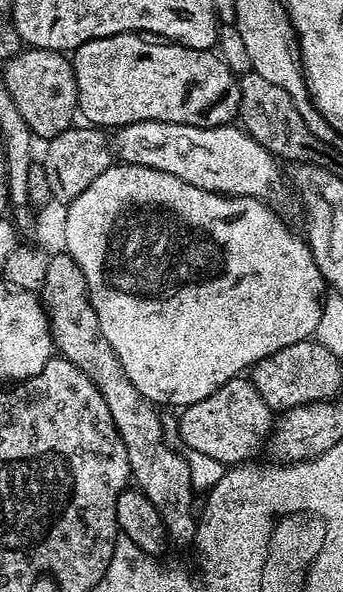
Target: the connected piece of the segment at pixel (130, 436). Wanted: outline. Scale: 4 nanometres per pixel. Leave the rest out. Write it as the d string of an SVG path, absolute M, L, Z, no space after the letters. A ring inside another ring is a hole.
M60 252L50 257L39 297L49 317L49 331L53 333L56 353L82 370L95 384L95 388L99 388L103 400L107 400L107 412L111 412L111 420L123 440L123 448L127 448L129 472L136 489L142 490L147 500L155 504L155 512L159 512L163 520L168 541L178 542L181 546L189 542L190 545L197 537L198 519L195 510L193 514L195 491L188 464L180 453L176 454L169 447L172 445L166 439L158 407L148 402L135 388L135 384L131 384L111 344L107 344L89 299L87 280L79 264L75 264L69 254Z

